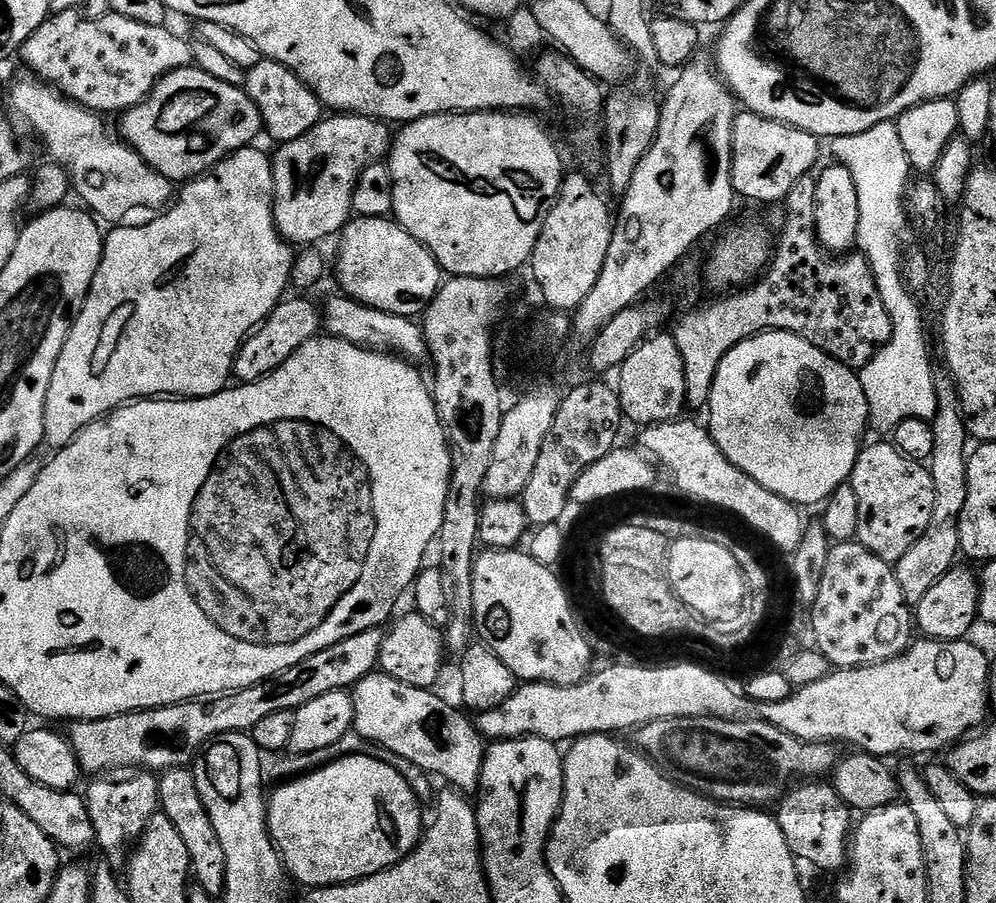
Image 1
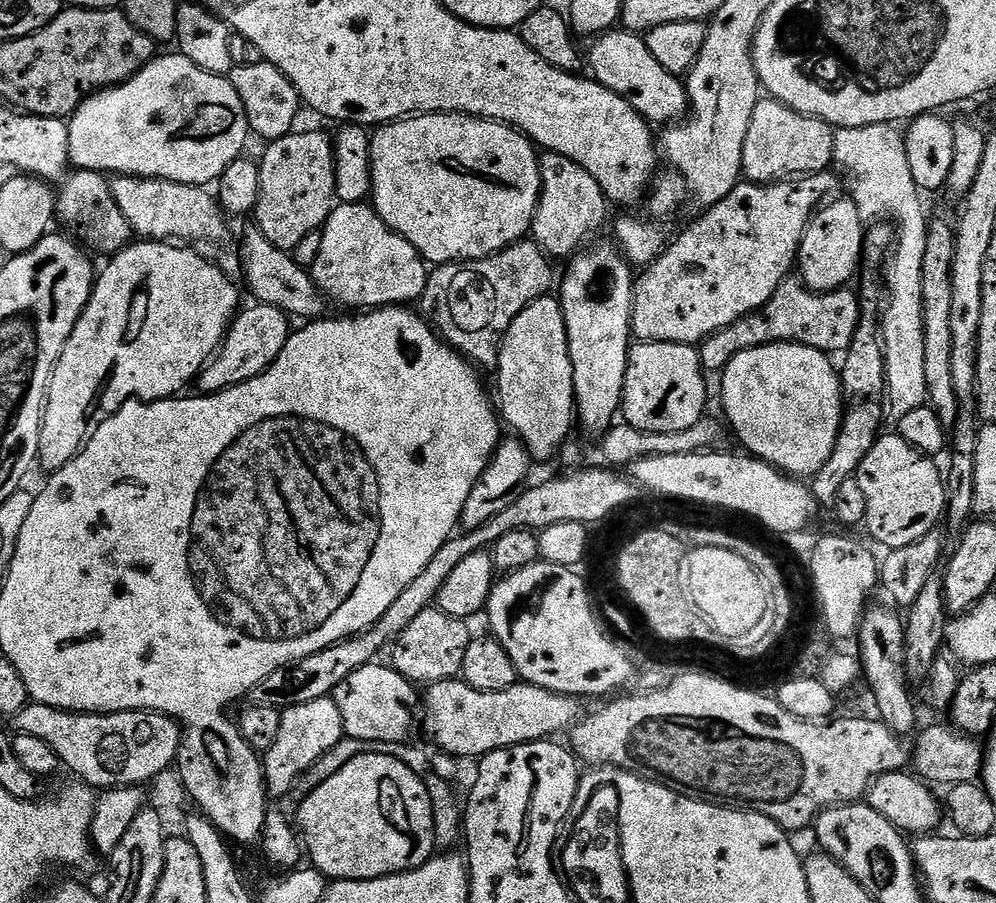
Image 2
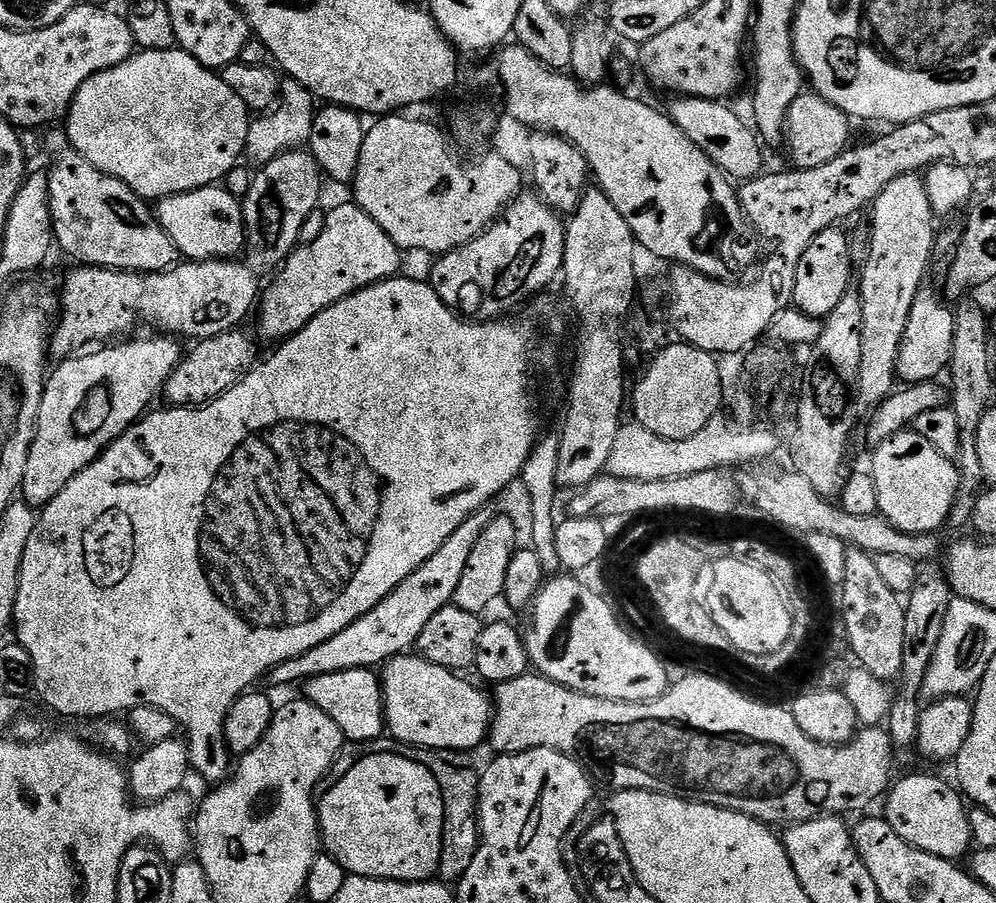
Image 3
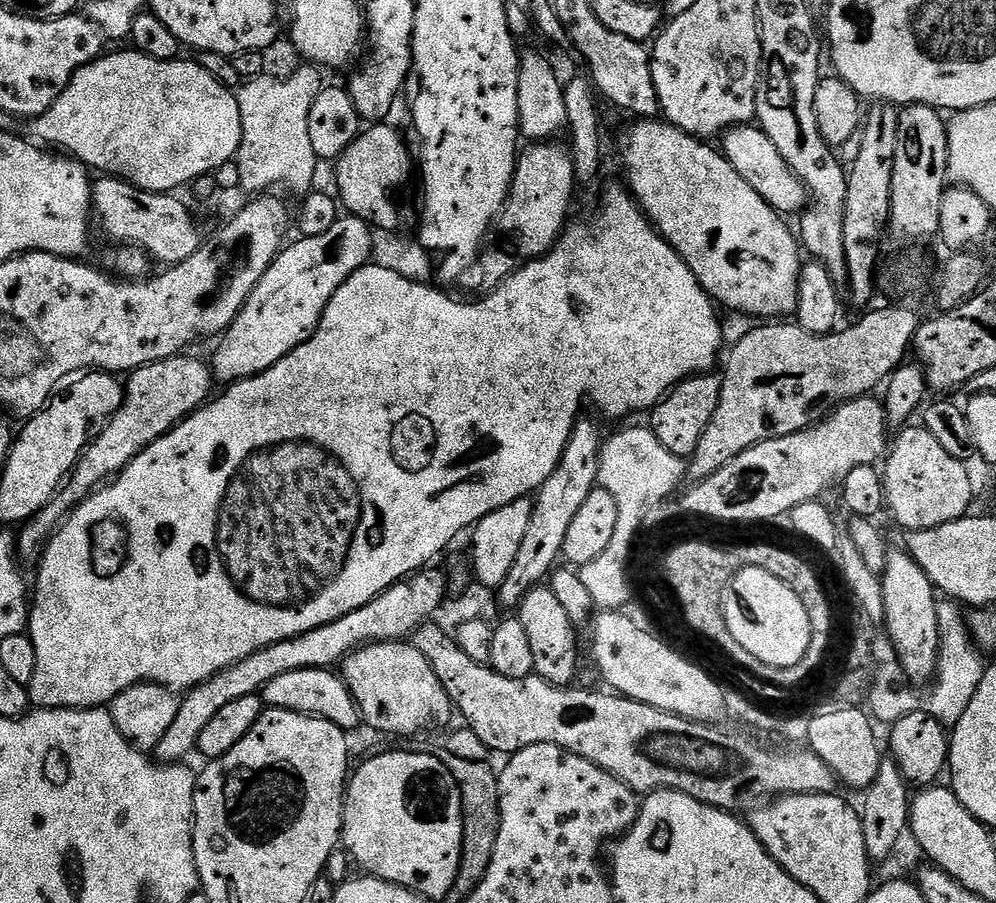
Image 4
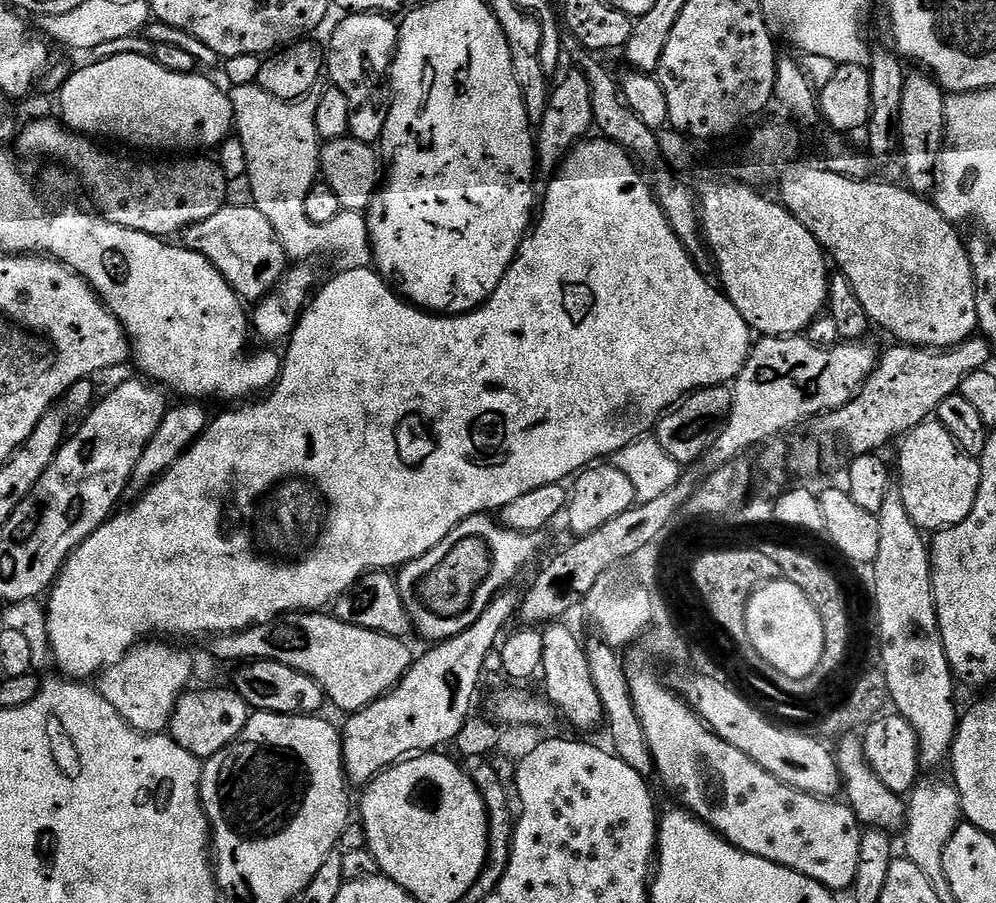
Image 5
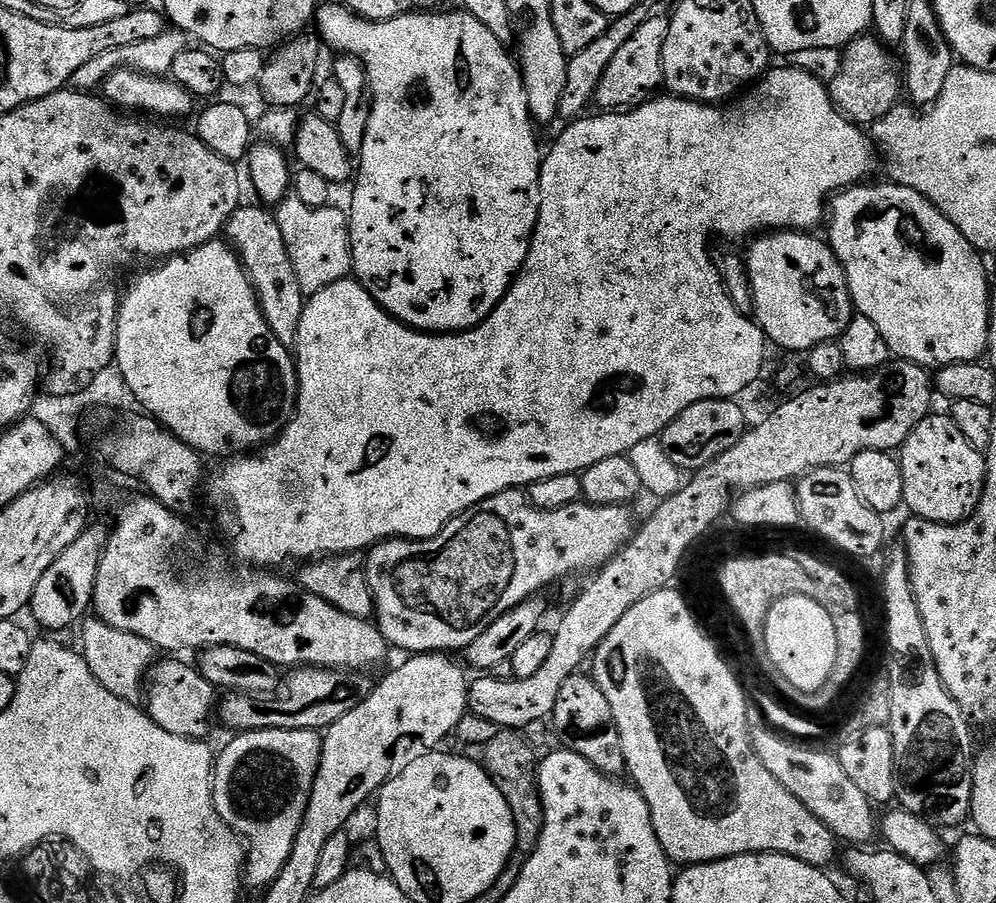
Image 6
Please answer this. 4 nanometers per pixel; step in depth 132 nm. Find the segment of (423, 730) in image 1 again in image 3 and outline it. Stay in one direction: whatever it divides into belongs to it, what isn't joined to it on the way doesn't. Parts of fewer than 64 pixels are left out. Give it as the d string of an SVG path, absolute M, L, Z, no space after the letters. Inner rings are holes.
M359 668L342 670L338 674L322 674L307 681L303 688L303 699L318 706L322 714L334 718L344 732L345 741L378 740L385 735L384 690L381 677L373 669Z

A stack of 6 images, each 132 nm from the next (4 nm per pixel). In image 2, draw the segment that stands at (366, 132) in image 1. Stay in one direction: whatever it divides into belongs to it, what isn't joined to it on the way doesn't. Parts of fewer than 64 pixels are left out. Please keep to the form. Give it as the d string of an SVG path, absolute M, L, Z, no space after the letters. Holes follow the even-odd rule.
M293 131L280 140L267 145L264 160L260 165L260 197L254 209L255 223L262 229L264 237L285 250L295 250L306 234L319 232L328 221L336 200L336 153L334 140L324 132Z

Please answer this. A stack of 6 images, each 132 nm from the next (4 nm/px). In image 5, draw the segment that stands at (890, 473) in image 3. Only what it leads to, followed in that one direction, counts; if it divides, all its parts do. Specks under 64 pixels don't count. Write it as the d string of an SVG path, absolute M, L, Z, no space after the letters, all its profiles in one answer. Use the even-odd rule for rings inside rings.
M929 418L917 428L912 428L899 441L900 447L900 473L898 479L901 482L902 502L906 502L906 510L910 510L910 518L922 530L939 530L953 528L960 524L974 510L974 502L978 498L978 486L980 485L980 462L977 457L968 456L950 438L950 430L942 426L939 420Z

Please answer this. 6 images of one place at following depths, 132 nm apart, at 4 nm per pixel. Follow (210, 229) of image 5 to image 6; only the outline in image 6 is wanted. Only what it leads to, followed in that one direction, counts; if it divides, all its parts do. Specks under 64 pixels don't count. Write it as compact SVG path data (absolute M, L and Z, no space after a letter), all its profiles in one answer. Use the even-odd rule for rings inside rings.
M259 207L237 208L228 219L226 236L248 273L248 280L256 291L256 299L270 330L274 330L278 342L292 346L296 342L298 322L302 322L306 294L301 290L298 278L294 278L294 266L290 266L290 254L286 254L286 242L275 215L267 207Z

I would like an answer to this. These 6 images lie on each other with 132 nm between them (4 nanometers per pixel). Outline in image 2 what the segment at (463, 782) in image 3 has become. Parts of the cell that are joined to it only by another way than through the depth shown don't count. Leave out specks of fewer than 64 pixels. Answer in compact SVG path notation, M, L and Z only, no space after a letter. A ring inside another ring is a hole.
M345 738L338 742L338 746L334 746L326 754L322 754L322 758L318 758L318 762L314 762L310 766L310 770L306 770L292 784L290 793L293 801L299 802L304 800L310 794L314 794L314 790L318 790L318 786L322 786L322 782L326 782L326 778L330 778L334 774L338 774L338 770L342 770L342 766L346 766L346 762L350 762L354 758L358 758L362 754L386 754L398 758L398 762L402 762L406 766L410 766L410 770L414 770L414 774L418 774L418 778L426 786L426 790L430 794L430 806L434 810L434 838L436 839L437 849L452 850L456 843L461 843L464 834L464 808L462 800L458 795L457 789L450 783L446 782L446 778L441 778L434 767L433 757L428 757L428 752L424 748L419 748L413 742L405 742L403 744L391 744L390 742L366 742L365 740L354 740Z

